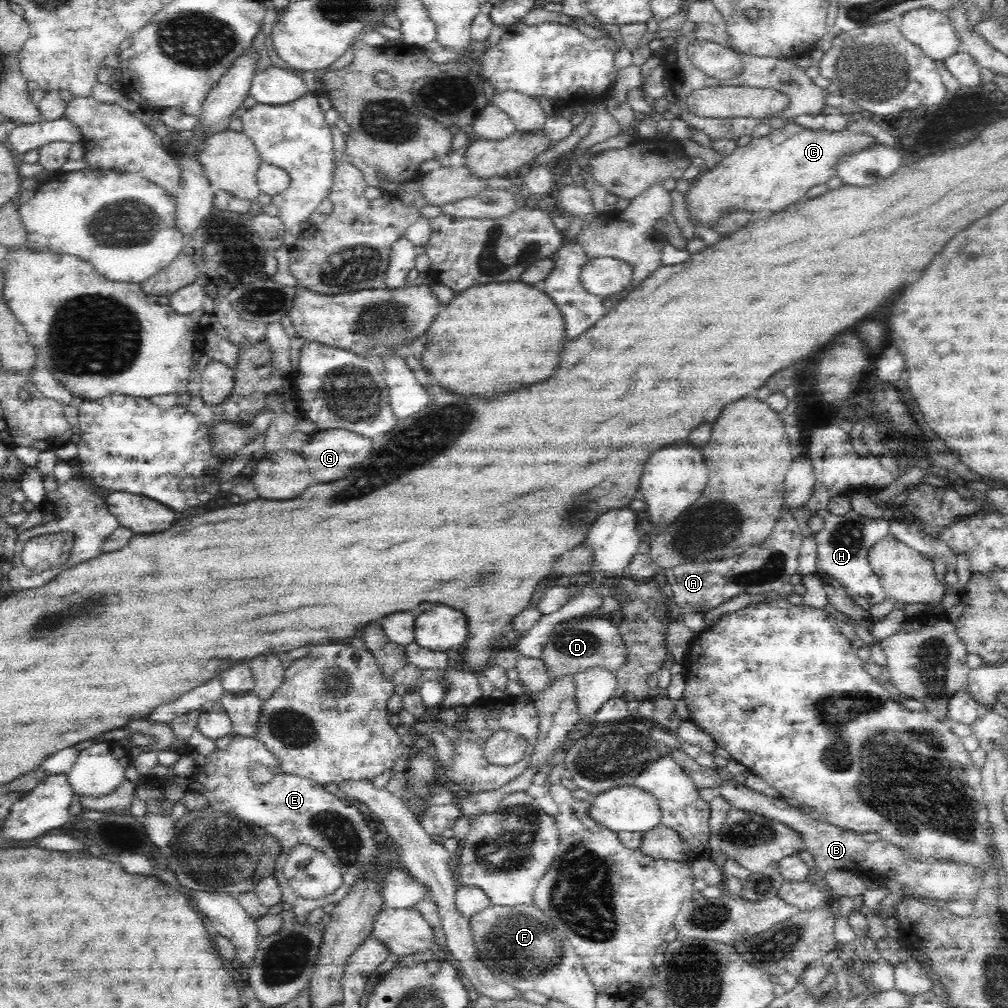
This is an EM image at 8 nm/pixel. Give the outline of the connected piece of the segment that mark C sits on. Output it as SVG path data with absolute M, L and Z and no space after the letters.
M787 121L780 128L771 129L765 136L753 137L745 146L737 146L730 156L723 157L722 162L714 170L702 170L701 174L694 179L695 185L686 199L690 220L694 223L694 218L697 218L711 228L720 214L725 213L728 209L733 211L746 208L746 210L778 212L778 210L798 202L810 188L814 188L818 184L826 184L828 180L838 177L838 164L842 162L844 156L854 156L854 154L864 152L876 144L877 140L872 133L868 133L860 127L844 127L838 131L831 131L810 129Z

